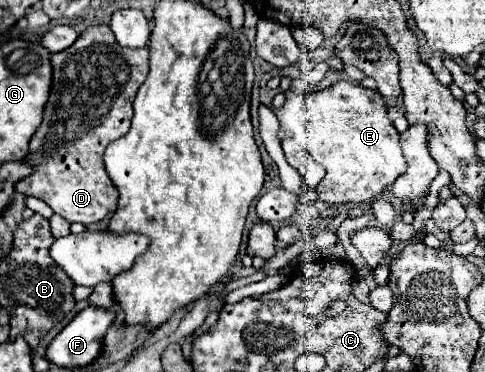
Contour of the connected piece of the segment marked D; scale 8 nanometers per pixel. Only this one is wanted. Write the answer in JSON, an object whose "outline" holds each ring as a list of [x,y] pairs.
{"outline":[[[92,27],[76,39],[68,51],[60,51],[60,55],[52,55],[54,67],[54,85],[48,107],[44,109],[44,121],[38,127],[36,135],[30,143],[28,161],[36,163],[36,171],[30,179],[22,179],[18,183],[18,191],[28,197],[38,197],[46,201],[54,213],[62,215],[70,223],[80,221],[84,225],[96,223],[104,219],[108,213],[116,211],[118,205],[118,189],[108,177],[102,155],[114,139],[120,139],[130,129],[132,119],[132,101],[136,97],[138,87],[144,83],[148,75],[148,47],[142,49],[126,49],[120,47],[110,31],[110,27]]]}

